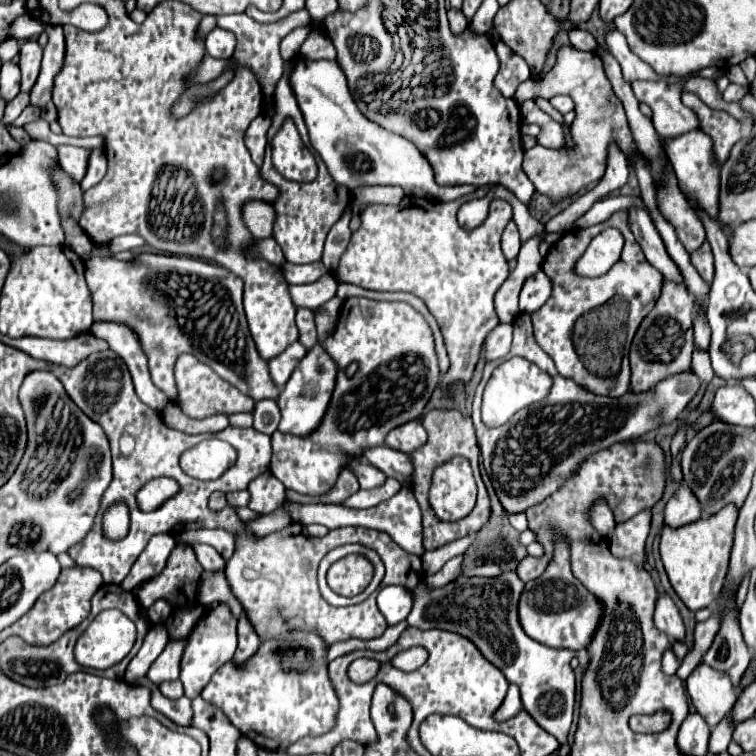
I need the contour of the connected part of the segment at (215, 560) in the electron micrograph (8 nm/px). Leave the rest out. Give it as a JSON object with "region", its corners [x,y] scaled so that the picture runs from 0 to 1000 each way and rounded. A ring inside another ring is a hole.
{"region":[[[257,721],[257,729],[259,729],[259,737],[265,742],[265,747],[270,750],[270,755],[296,755],[296,747],[299,742],[294,739],[294,734],[278,724],[278,721]]]}

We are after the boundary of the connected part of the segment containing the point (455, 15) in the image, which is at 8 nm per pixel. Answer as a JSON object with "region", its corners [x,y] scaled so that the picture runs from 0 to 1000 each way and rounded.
{"region":[[[593,12],[593,25],[595,25],[595,38],[598,44],[611,44],[619,33],[619,25],[608,12]]]}

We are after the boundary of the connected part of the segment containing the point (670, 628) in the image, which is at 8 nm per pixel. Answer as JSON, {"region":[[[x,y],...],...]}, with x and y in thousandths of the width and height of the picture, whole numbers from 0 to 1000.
{"region":[[[876,787],[868,798],[865,808],[865,827],[886,843],[886,848],[905,848],[905,824],[902,816],[892,800],[892,795],[884,787]]]}

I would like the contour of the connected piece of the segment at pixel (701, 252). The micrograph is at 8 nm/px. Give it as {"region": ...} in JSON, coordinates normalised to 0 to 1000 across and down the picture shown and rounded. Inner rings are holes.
{"region":[[[931,319],[931,324],[913,337],[913,345],[921,353],[921,358],[926,361],[926,366],[934,374],[939,374],[942,366],[944,366],[944,340],[942,340],[942,332],[939,332],[937,319]]]}

